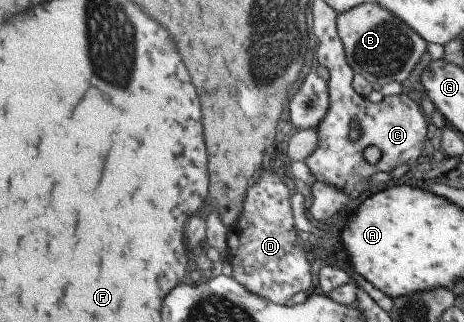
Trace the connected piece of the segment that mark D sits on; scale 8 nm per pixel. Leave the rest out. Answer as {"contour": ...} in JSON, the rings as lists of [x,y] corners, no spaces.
{"contour":[[[273,168],[263,170],[248,191],[247,204],[237,226],[229,232],[227,259],[234,268],[233,275],[256,294],[277,304],[284,304],[297,291],[311,287],[311,263],[307,249],[295,229],[295,219],[289,203],[285,179]]]}

